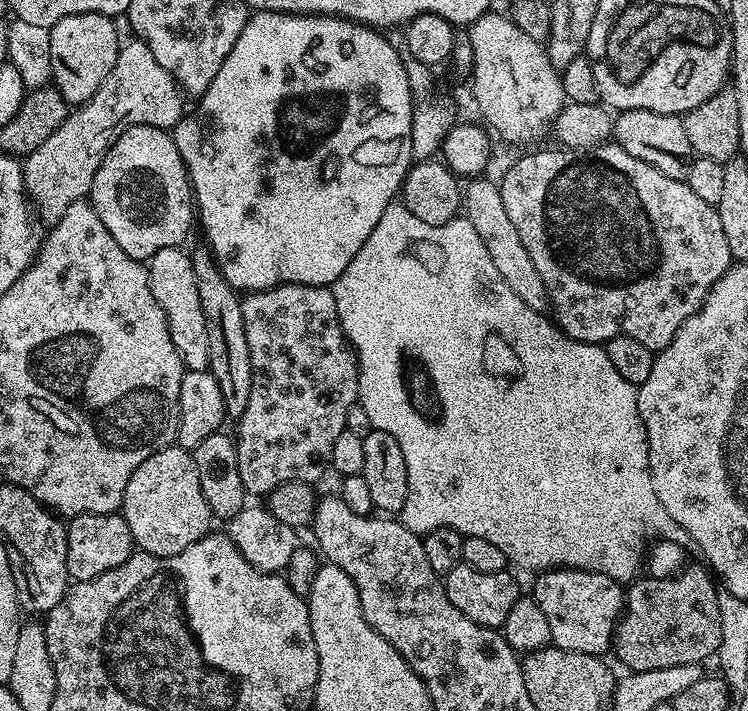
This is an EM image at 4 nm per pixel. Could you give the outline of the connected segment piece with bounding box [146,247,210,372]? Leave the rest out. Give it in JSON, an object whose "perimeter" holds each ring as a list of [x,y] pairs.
{"perimeter":[[[183,247],[158,250],[152,259],[147,261],[148,277],[150,278],[150,290],[154,298],[158,298],[158,306],[166,314],[166,322],[170,326],[170,338],[174,338],[174,346],[182,358],[185,369],[208,371],[208,359],[210,358],[210,345],[206,342],[206,314],[202,314],[202,302],[198,299],[198,286],[194,283],[194,266],[191,255]]]}

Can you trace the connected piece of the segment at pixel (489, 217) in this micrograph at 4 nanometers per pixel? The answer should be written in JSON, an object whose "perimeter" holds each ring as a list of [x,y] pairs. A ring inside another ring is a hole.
{"perimeter":[[[472,178],[462,188],[462,212],[463,215],[478,230],[478,236],[482,242],[486,242],[486,250],[490,250],[490,258],[494,261],[502,282],[530,306],[530,310],[547,313],[550,305],[548,291],[534,267],[534,261],[530,259],[530,253],[526,246],[522,246],[522,238],[518,238],[518,230],[514,230],[514,222],[510,222],[510,214],[506,214],[506,205],[500,197],[500,186],[495,179]]]}

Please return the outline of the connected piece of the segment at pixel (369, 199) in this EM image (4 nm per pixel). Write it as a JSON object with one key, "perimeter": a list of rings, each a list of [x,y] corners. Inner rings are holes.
{"perimeter":[[[256,12],[249,15],[242,34],[238,34],[238,42],[234,42],[234,50],[230,50],[226,62],[222,62],[222,70],[218,70],[214,82],[210,82],[210,86],[204,91],[204,95],[199,97],[197,104],[200,105],[193,112],[191,109],[187,114],[181,116],[176,127],[171,129],[174,142],[178,146],[178,154],[182,154],[184,165],[188,171],[188,179],[192,182],[194,208],[198,213],[199,227],[200,224],[204,227],[204,236],[208,239],[205,240],[207,247],[212,249],[212,257],[216,259],[216,264],[220,267],[220,273],[237,292],[241,294],[261,292],[267,288],[277,288],[279,284],[322,284],[330,286],[340,277],[342,270],[346,270],[346,266],[350,266],[350,262],[354,262],[354,254],[358,254],[358,250],[362,250],[362,242],[366,242],[366,238],[370,238],[370,234],[376,231],[378,218],[382,218],[382,214],[386,214],[386,206],[390,206],[401,195],[404,176],[414,163],[414,157],[412,157],[414,155],[412,146],[414,93],[410,82],[406,78],[404,61],[396,53],[395,43],[391,39],[388,41],[384,36],[387,35],[383,31],[370,28],[366,24],[357,24],[355,20],[344,20],[341,16],[301,16],[294,12]]]}

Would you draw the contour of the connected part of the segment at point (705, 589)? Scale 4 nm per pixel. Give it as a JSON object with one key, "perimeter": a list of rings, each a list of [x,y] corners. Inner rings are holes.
{"perimeter":[[[703,567],[691,568],[668,578],[645,575],[627,585],[624,614],[616,625],[614,653],[616,652],[617,658],[625,664],[628,672],[662,670],[666,666],[687,664],[703,665],[704,660],[719,653],[722,642],[722,617],[718,614],[718,588],[717,585],[712,585],[713,577]]]}

